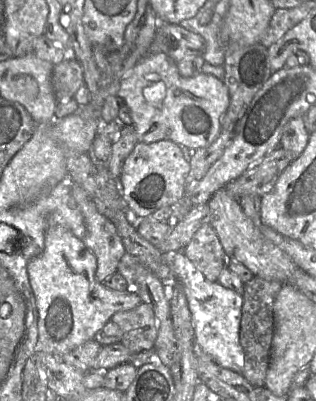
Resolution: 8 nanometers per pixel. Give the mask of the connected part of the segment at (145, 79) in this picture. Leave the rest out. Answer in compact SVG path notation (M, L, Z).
M165 53L147 54L122 80L118 95L123 97L132 111L132 124L138 142L153 143L167 139L190 149L209 146L217 138L221 118L229 105L229 91L223 80L203 72L193 77L183 77L177 62Z

